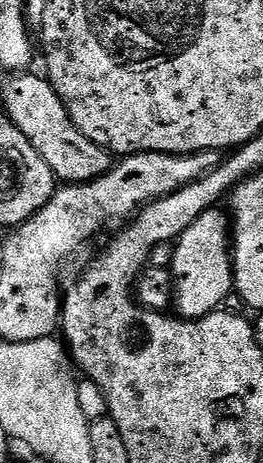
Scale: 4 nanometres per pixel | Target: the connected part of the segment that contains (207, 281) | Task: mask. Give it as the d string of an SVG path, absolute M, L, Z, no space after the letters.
M222 210L201 213L175 243L175 256L169 268L173 280L173 307L182 318L203 319L224 306L235 285L233 270L233 231Z

